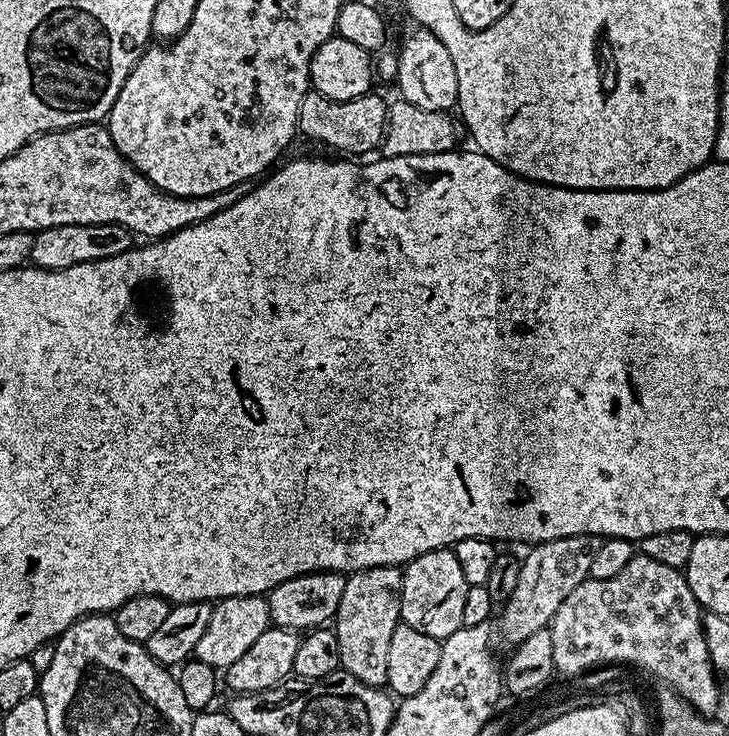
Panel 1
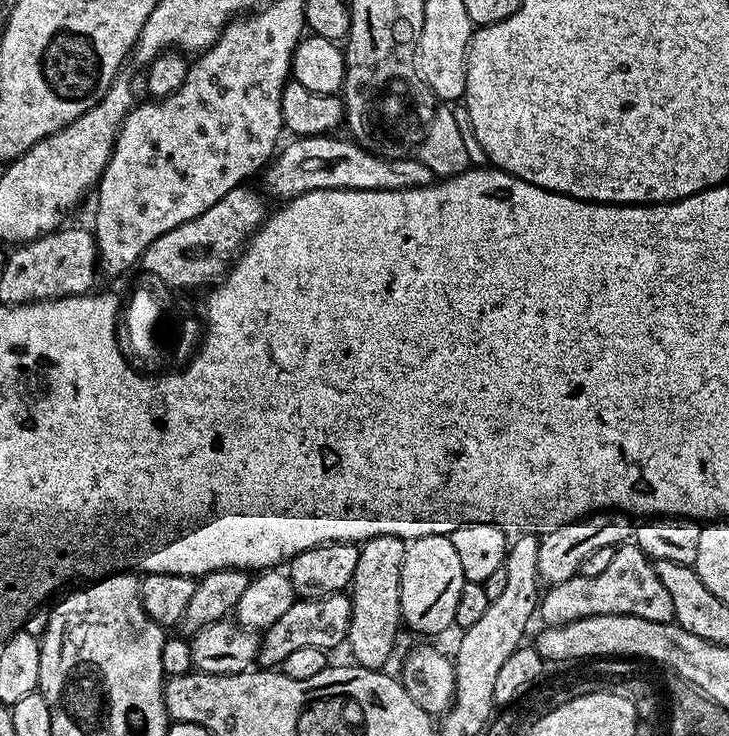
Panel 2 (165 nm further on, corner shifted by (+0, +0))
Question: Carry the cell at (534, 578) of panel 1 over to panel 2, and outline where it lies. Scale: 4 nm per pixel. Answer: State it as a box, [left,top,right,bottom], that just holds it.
[538,510,634,586]

